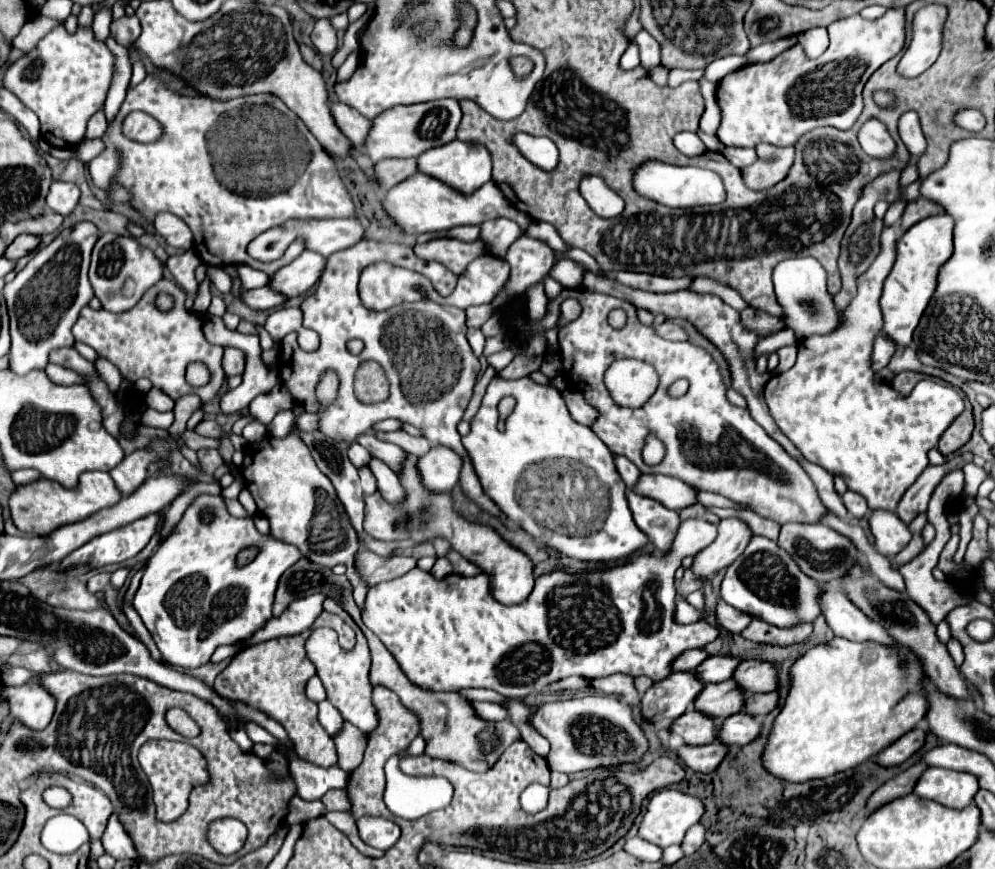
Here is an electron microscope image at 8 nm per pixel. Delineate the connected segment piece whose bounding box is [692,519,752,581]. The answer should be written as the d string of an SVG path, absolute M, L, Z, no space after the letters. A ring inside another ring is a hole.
M722 519L718 525L718 537L694 555L692 573L706 581L720 569L734 563L734 559L746 549L752 531L740 519Z

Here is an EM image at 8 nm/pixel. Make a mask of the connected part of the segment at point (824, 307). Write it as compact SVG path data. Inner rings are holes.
M796 257L778 263L774 269L774 291L784 309L784 323L796 331L798 339L810 335L828 335L842 325L842 311L836 309L834 297L824 283L824 267L814 257Z

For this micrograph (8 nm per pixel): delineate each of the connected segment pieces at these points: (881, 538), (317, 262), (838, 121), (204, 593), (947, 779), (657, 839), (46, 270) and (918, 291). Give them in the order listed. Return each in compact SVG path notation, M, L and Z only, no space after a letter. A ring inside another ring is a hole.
M874 511L870 515L870 529L876 537L874 543L876 551L888 557L900 553L912 539L908 525L902 523L896 513L888 513L888 511Z
M304 251L298 259L294 259L290 265L278 269L272 277L268 287L276 293L292 299L302 293L306 293L322 275L326 267L326 259L314 251Z
M888 9L882 19L876 21L866 21L860 15L840 19L828 27L828 35L830 45L818 59L806 57L802 45L796 43L768 63L752 63L726 75L718 83L718 105L722 111L722 123L716 133L718 139L728 147L756 147L758 143L786 147L816 127L850 129L864 109L862 89L866 81L904 47L904 9Z
M200 495L146 563L132 603L156 641L162 661L196 669L210 661L218 645L248 639L272 617L278 579L300 557L296 545L258 533L252 517L232 517L222 497ZM204 511L212 513L210 521L204 521ZM248 547L256 547L258 553L248 565L238 567L238 553Z
M928 767L914 785L914 793L932 799L950 809L964 809L978 791L978 779L972 773L958 773L940 767Z
M664 789L664 791L658 791L652 795L652 799L648 801L648 807L646 807L646 813L642 817L642 823L640 823L640 829L638 829L638 837L642 837L644 841L648 843L654 843L658 847L670 847L670 845L680 845L682 843L682 835L694 825L700 821L702 817L702 801L698 797L692 797L692 795L686 795L686 793L680 793L676 789Z
M80 221L70 229L60 231L52 243L34 253L28 265L16 275L14 281L6 283L4 297L10 315L10 365L14 375L26 375L34 369L46 369L48 355L54 349L74 347L70 333L82 307L90 303L94 291L88 281L90 253L98 241L100 231L90 221Z
M950 215L926 217L912 225L896 245L896 263L884 281L880 307L882 307L882 335L894 341L898 347L908 347L912 343L912 333L936 289L938 269L952 255L952 231L954 219Z

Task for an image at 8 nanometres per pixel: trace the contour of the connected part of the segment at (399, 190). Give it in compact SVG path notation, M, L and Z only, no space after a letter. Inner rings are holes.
M424 173L412 175L404 181L400 181L396 187L392 187L386 197L382 199L382 207L388 213L388 217L408 235L422 235L432 231L448 231L452 227L460 225L480 225L488 219L496 217L508 217L518 223L524 223L524 217L510 217L510 203L502 195L502 191L494 185L494 181L488 181L472 195L462 195L454 191L452 187L440 183L434 177L428 177Z

